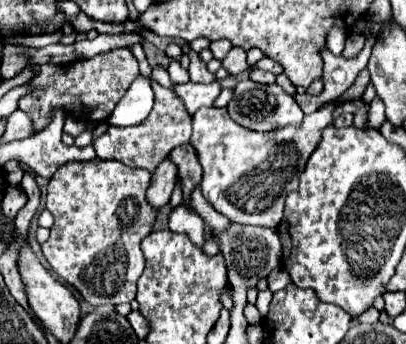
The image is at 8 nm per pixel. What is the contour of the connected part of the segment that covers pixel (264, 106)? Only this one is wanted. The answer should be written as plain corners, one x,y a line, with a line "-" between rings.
243,80
235,86
233,100
227,104
227,110
237,124
241,124
249,130
259,130
259,132
277,130
277,128
283,128
283,126
289,126
289,124
297,126
303,120
301,108
293,100
293,96
289,96
281,86
257,84
257,82
251,82
251,80

